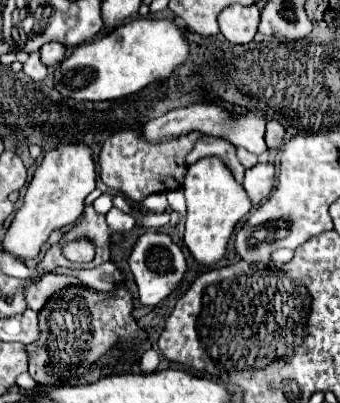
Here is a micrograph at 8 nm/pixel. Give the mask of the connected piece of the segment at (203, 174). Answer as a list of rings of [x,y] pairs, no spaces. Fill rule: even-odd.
[[[201,158],[187,168],[185,174],[185,198],[187,198],[187,220],[185,220],[185,244],[201,264],[215,264],[225,256],[227,242],[235,224],[253,208],[249,196],[239,184],[221,158]]]

